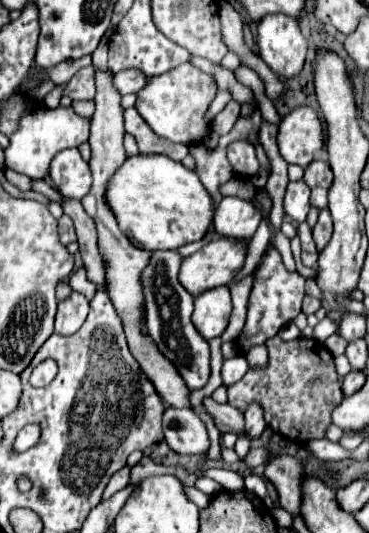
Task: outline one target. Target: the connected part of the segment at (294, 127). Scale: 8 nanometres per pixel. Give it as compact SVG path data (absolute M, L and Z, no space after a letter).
M298 107L290 111L278 129L278 149L286 163L306 167L316 151L324 147L324 129L314 109Z

